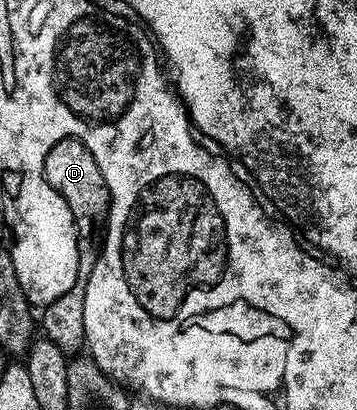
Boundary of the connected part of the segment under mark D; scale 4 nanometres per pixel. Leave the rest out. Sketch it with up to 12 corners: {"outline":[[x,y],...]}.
{"outline":[[78,138],[57,142],[45,178],[79,235],[73,290],[42,309],[62,352],[85,344],[85,290],[111,207],[105,174]]}

